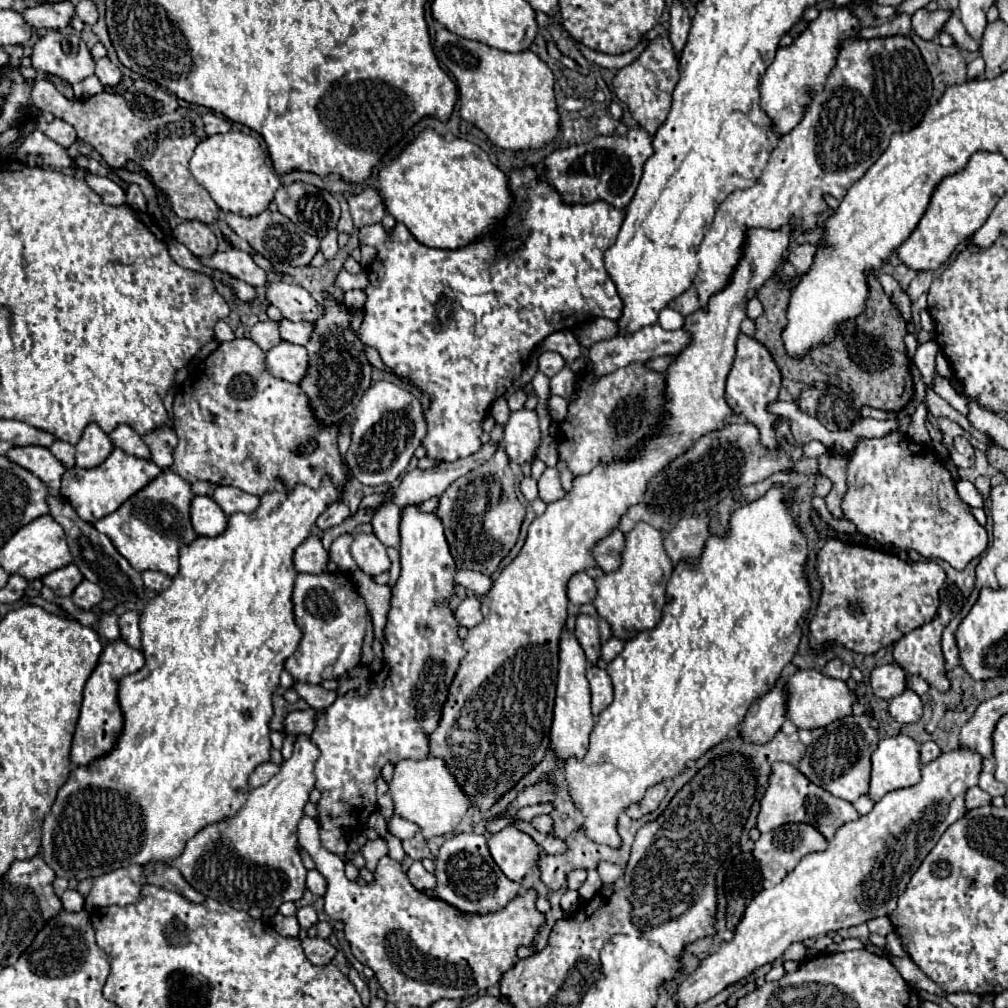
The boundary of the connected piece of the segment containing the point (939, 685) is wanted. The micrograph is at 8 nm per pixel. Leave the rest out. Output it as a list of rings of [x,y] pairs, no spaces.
[[[923,627],[907,633],[893,645],[893,659],[909,675],[921,675],[939,691],[949,689],[941,643],[923,643]]]

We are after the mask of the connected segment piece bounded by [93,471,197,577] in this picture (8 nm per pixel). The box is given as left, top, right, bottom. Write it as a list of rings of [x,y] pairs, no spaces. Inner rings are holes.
[[[163,471],[145,489],[125,501],[115,513],[95,521],[93,527],[111,539],[115,549],[131,563],[133,569],[153,569],[173,577],[177,573],[179,545],[189,543],[197,537],[193,527],[189,525],[191,497],[193,493],[187,481],[183,481],[173,471]]]

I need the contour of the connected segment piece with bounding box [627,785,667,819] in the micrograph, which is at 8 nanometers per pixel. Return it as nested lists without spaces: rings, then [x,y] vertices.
[[[655,785],[655,787],[647,789],[645,797],[641,799],[641,803],[631,805],[631,807],[627,809],[627,815],[629,815],[631,819],[641,819],[643,815],[649,815],[649,813],[657,811],[659,805],[661,805],[661,801],[665,799],[665,793],[667,793],[667,787],[665,787],[665,785]]]

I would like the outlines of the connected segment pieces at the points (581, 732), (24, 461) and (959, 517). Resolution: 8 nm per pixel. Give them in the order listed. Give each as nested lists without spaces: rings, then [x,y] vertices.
[[[563,629],[559,641],[559,681],[557,681],[557,697],[555,697],[555,711],[553,711],[553,727],[551,727],[551,747],[561,759],[569,759],[569,757],[583,759],[589,747],[589,735],[595,727],[591,715],[591,693],[585,677],[587,667],[589,667],[587,657],[575,633]]]
[[[29,445],[29,447],[15,447],[7,453],[7,457],[21,465],[23,469],[29,469],[33,475],[37,475],[53,493],[59,493],[61,489],[61,477],[65,475],[65,465],[53,457],[53,453],[45,447]]]
[[[891,431],[883,437],[859,439],[855,451],[847,455],[847,493],[841,499],[841,511],[847,521],[851,521],[857,531],[881,545],[895,545],[901,551],[917,551],[919,555],[931,559],[943,559],[953,569],[963,571],[967,563],[979,557],[987,547],[987,531],[977,523],[971,507],[959,497],[955,489],[955,479],[939,457],[927,447],[911,441],[899,431]]]

